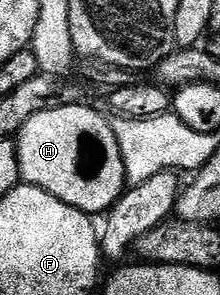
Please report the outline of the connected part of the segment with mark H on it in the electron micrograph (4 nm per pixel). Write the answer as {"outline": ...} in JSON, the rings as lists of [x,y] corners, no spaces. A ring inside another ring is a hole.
{"outline":[[[88,103],[38,111],[20,128],[16,159],[23,184],[42,187],[54,199],[62,199],[62,203],[89,215],[107,214],[126,188],[118,139],[106,117],[104,121]]]}

